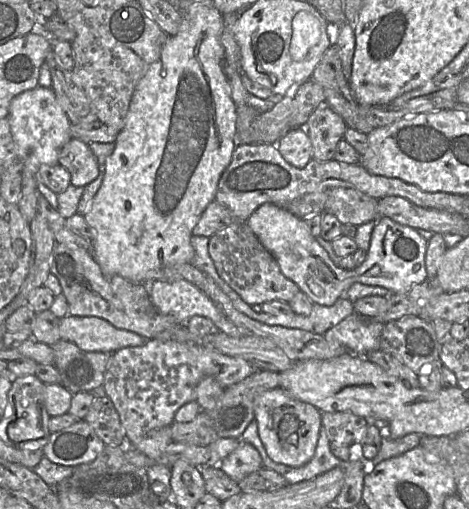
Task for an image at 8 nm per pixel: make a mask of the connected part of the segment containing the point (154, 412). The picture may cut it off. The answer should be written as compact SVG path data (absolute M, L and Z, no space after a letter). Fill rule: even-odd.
M152 338L141 346L124 347L111 353L102 386L119 415L125 441L135 445L148 431L170 426L174 422L177 410L195 400L195 388L204 377L214 378L223 389L226 389L255 372L256 369L244 359L224 355L210 347Z

